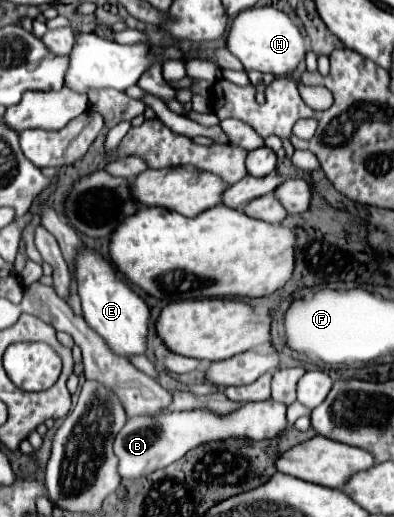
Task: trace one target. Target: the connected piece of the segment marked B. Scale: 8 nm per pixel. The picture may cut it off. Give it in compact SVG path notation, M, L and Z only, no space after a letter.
M273 398L263 400L263 402L245 402L241 408L229 412L229 414L215 414L213 410L199 408L199 410L181 410L181 412L165 412L161 416L139 416L139 418L129 418L123 430L117 434L113 450L119 458L119 474L121 478L139 478L143 474L151 474L159 468L165 468L173 464L175 460L183 458L189 450L217 442L217 440L229 440L229 438L249 438L249 440L267 440L283 434L289 428L287 416L285 416L287 406L283 402L275 402Z

